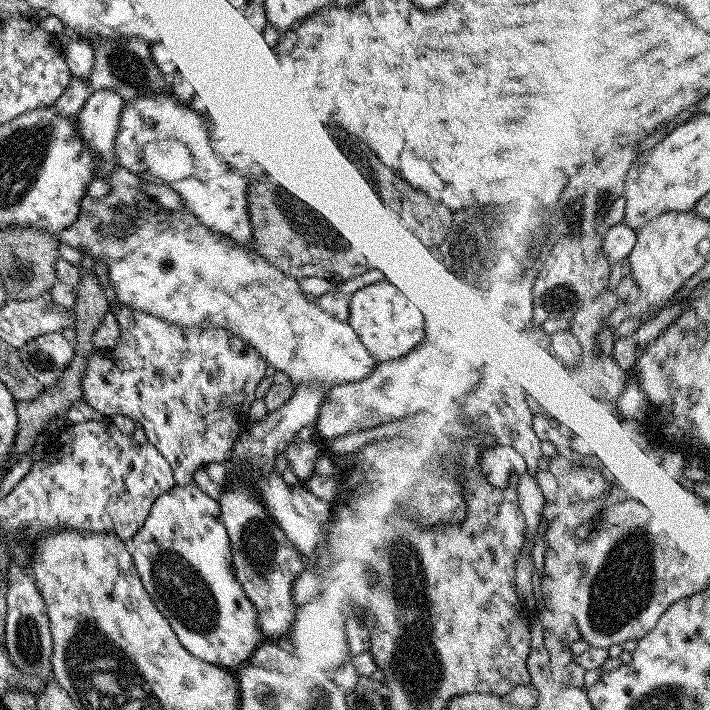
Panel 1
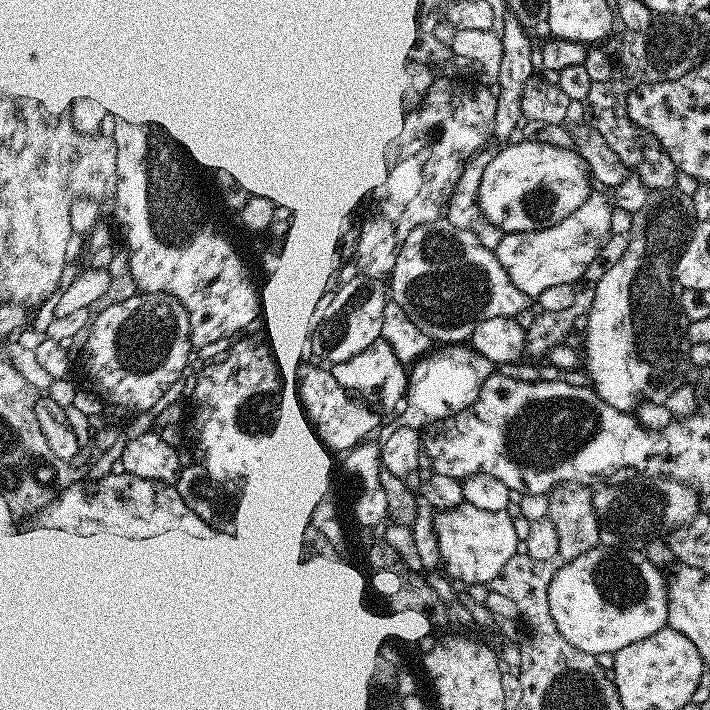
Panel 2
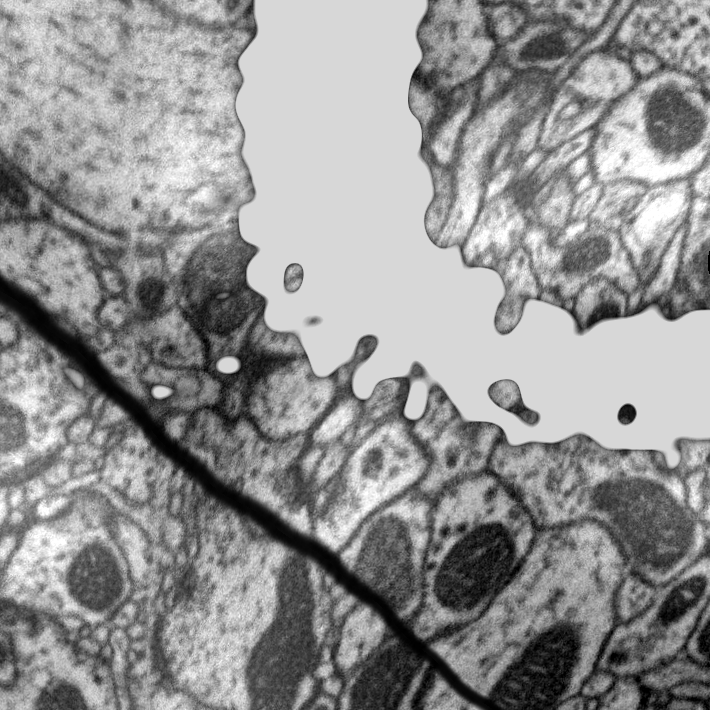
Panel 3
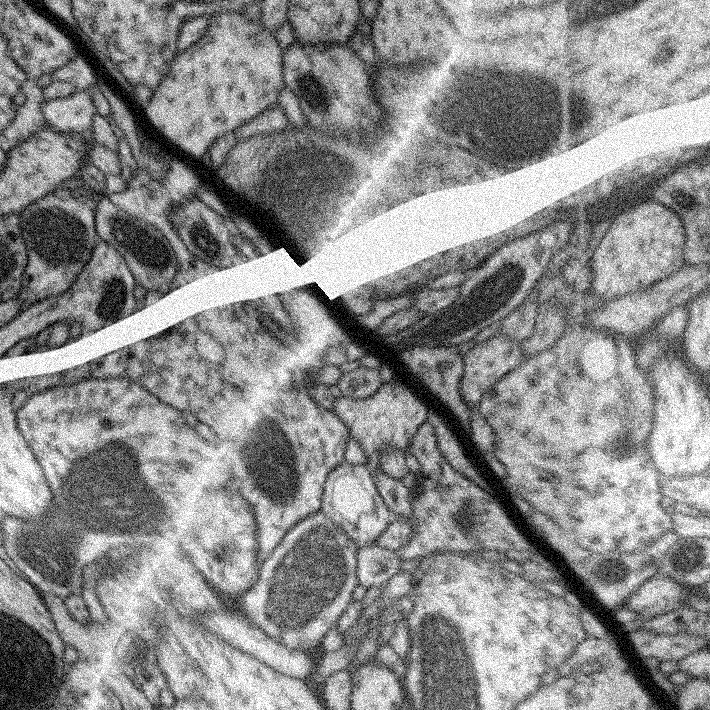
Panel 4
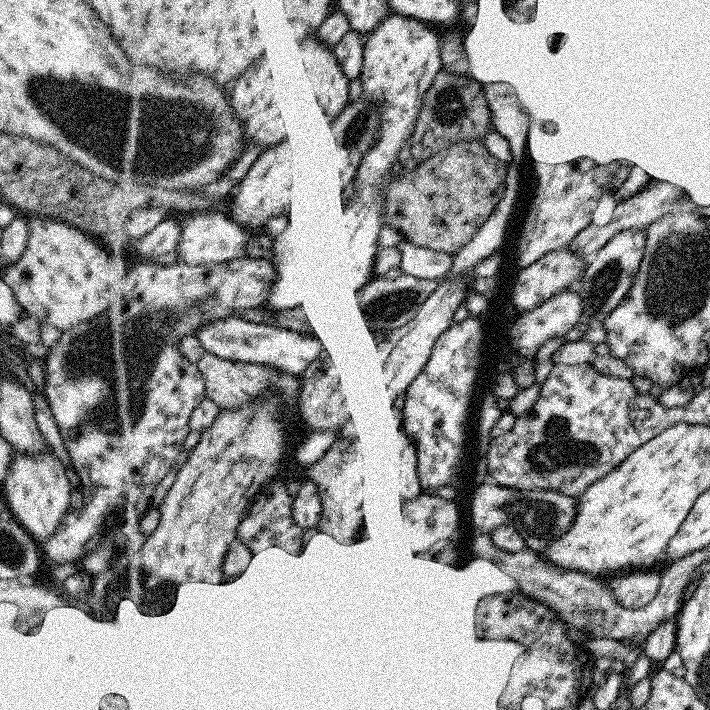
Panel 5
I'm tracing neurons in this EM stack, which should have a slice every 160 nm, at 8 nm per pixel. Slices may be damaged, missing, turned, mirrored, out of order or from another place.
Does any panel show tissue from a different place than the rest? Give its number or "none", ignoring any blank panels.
2

